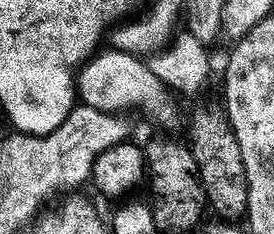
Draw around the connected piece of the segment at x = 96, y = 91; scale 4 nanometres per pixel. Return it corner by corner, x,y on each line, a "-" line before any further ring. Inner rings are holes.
115,48
101,49
92,55
83,66
80,67
76,75
76,93
79,101
90,108
98,108
107,114
120,114
128,112
124,110
148,110
148,114
156,122
172,122
176,118
176,110
172,107
172,102
168,99
170,90
167,86
150,70
147,63
135,54
127,54

